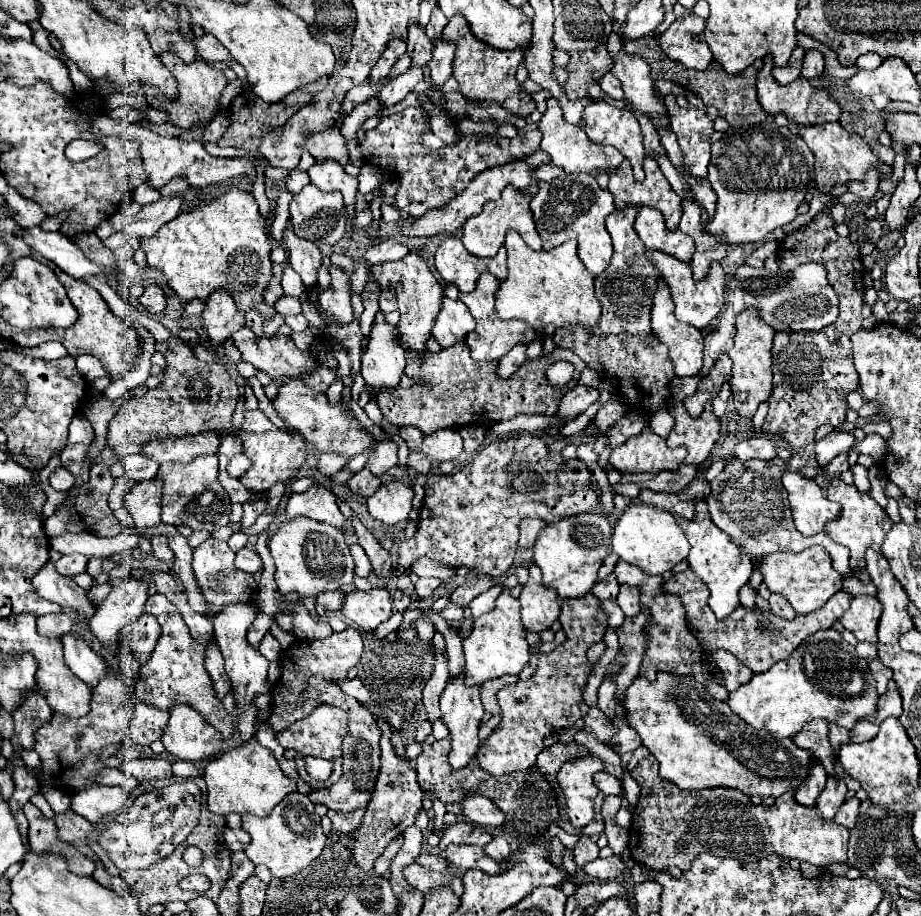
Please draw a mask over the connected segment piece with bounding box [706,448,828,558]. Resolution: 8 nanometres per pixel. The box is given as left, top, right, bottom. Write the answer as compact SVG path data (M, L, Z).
M812 448L794 450L788 462L782 462L780 458L772 460L738 460L730 456L724 462L724 470L710 482L710 496L706 498L708 512L712 522L724 530L734 544L742 546L750 558L760 558L778 550L790 550L790 552L802 552L804 548L810 548L812 544L824 546L828 542L828 536L812 536L804 538L800 532L796 532L796 526L792 524L792 512L788 512L788 492L782 486L782 474L784 472L800 472L808 479L815 479L820 472L820 466L816 462Z

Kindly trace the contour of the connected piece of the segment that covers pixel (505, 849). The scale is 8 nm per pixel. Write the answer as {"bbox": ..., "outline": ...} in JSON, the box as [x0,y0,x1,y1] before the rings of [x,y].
{"bbox":[484,836,510,858],"outline":[[[494,836],[494,840],[490,844],[484,846],[484,850],[488,852],[488,856],[492,858],[508,858],[510,856],[510,842],[504,836]]]}

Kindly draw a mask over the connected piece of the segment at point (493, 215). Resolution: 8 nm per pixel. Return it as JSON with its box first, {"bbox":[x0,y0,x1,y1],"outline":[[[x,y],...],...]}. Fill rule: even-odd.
{"bbox":[462,186,542,258],"outline":[[[508,186],[498,200],[490,200],[488,204],[484,204],[482,212],[464,224],[462,242],[464,242],[466,250],[478,258],[494,258],[510,230],[516,230],[532,250],[542,250],[542,240],[534,228],[534,220],[532,220],[532,212],[530,212],[528,204],[530,204],[530,196]]]}

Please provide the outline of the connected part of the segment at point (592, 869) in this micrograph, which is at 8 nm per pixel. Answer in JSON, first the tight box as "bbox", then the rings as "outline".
{"bbox":[582,856,628,882],"outline":[[[610,856],[610,858],[596,858],[596,860],[588,862],[582,870],[594,882],[606,882],[606,880],[618,878],[626,868],[628,866],[620,856]]]}

